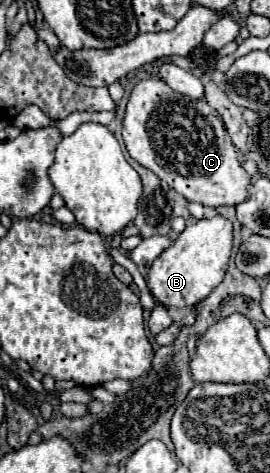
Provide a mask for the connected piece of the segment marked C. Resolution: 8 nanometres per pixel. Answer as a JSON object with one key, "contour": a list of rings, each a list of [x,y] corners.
{"contour":[[[146,78],[138,82],[130,94],[126,116],[124,116],[124,144],[128,154],[144,168],[152,170],[162,182],[166,182],[172,190],[182,194],[186,200],[198,202],[202,206],[218,208],[218,206],[236,206],[248,200],[248,188],[252,184],[252,176],[242,168],[236,148],[230,142],[230,136],[224,128],[218,112],[208,106],[206,100],[192,100],[184,94],[174,92],[160,78]]]}

